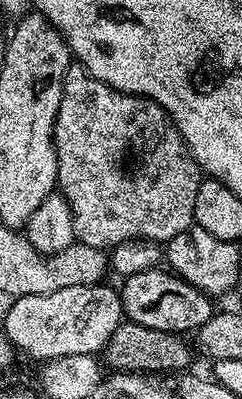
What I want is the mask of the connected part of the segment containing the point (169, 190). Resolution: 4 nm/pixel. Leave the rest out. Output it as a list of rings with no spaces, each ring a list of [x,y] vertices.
[[[70,62],[63,81],[57,120],[53,126],[53,148],[57,150],[57,187],[71,209],[76,242],[102,249],[112,249],[121,243],[134,241],[165,245],[168,244],[169,240],[179,237],[179,233],[183,233],[187,228],[194,226],[195,193],[197,192],[199,175],[172,117],[153,99],[143,99],[139,95],[128,95],[125,91],[116,91],[114,87],[99,81],[91,72],[86,71],[80,63]]]

